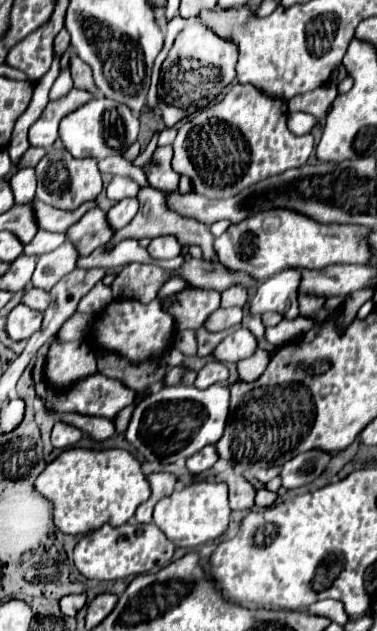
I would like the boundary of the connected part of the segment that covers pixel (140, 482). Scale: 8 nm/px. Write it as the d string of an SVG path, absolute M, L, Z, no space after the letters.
M65 449L37 477L35 489L53 503L53 523L67 535L91 533L105 523L119 527L127 523L135 515L135 509L151 495L141 463L123 449Z

